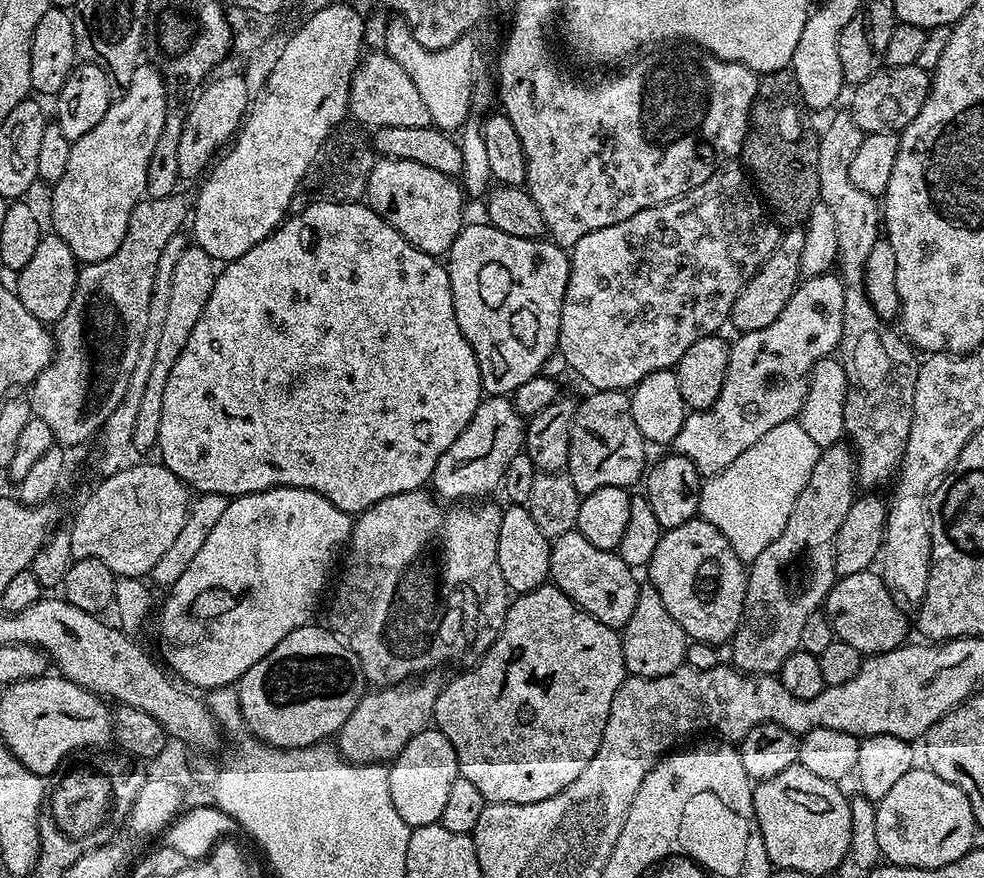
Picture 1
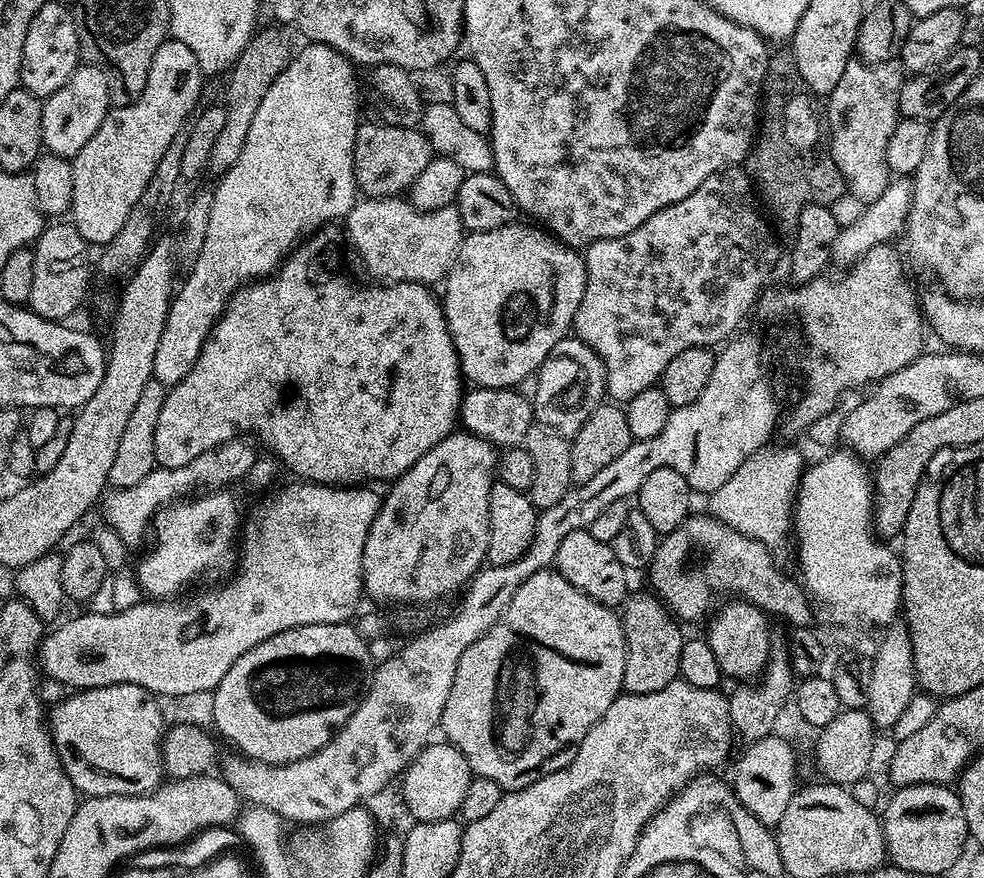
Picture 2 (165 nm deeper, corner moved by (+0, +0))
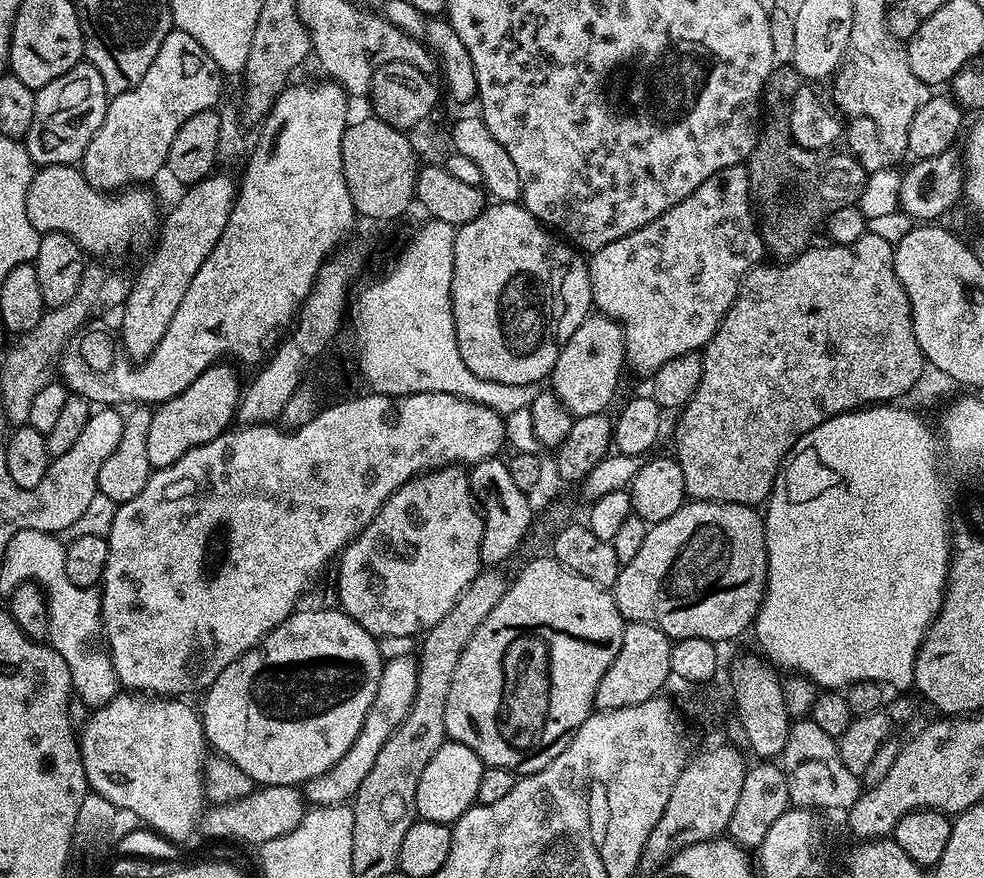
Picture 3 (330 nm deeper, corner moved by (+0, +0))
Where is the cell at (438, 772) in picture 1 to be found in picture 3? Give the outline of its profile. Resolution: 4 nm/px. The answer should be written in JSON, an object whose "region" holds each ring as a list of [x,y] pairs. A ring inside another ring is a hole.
{"region":[[[445,742],[426,762],[426,770],[422,770],[422,778],[418,782],[416,795],[416,810],[421,820],[433,820],[439,824],[451,825],[459,820],[463,812],[476,803],[478,782],[482,782],[485,764],[480,761],[478,754],[470,750],[470,746]]]}

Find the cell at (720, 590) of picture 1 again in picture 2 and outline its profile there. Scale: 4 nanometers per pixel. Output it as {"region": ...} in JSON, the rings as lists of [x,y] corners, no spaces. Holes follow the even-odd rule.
{"region":[[[736,598],[728,603],[732,604],[726,605],[727,603],[725,603],[707,621],[707,624],[709,624],[706,639],[714,652],[721,673],[725,677],[733,676],[736,682],[744,682],[747,681],[744,680],[747,676],[756,678],[764,671],[768,661],[768,653],[774,646],[773,641],[771,642],[772,638],[768,634],[770,620],[761,608],[755,608],[755,606],[747,604],[742,599]]]}

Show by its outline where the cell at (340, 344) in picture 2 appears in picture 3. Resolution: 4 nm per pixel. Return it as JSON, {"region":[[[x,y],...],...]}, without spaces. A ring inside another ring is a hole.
{"region":[[[224,362],[213,364],[201,376],[194,378],[182,394],[170,398],[153,411],[150,438],[146,438],[146,455],[153,469],[170,466],[194,446],[202,446],[229,431],[241,401],[242,383],[235,370],[226,365]]]}

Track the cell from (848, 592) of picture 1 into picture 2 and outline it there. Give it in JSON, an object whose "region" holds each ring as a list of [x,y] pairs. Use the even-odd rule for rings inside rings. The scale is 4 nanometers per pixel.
{"region":[[[689,514],[672,532],[667,533],[657,543],[656,552],[646,568],[648,580],[652,583],[651,591],[677,621],[703,621],[721,603],[720,596],[729,592],[729,597],[761,608],[769,617],[781,616],[792,626],[811,625],[814,608],[804,590],[798,587],[795,579],[787,580],[776,569],[775,562],[768,560],[764,553],[767,551],[762,550],[761,544],[726,526],[715,516],[703,515]]]}

